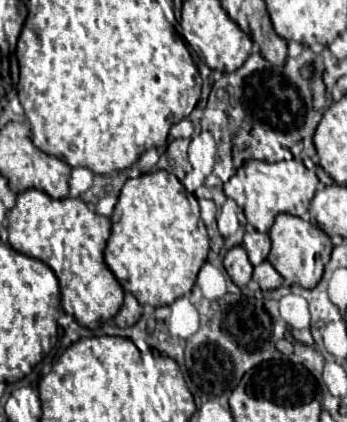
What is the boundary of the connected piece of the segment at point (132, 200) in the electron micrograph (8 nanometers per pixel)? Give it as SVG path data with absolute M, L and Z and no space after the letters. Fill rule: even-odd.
M154 170L128 180L110 220L112 236L104 258L126 292L150 306L168 306L176 298L190 296L198 270L208 258L210 238L200 218L198 200L182 190L174 174Z

